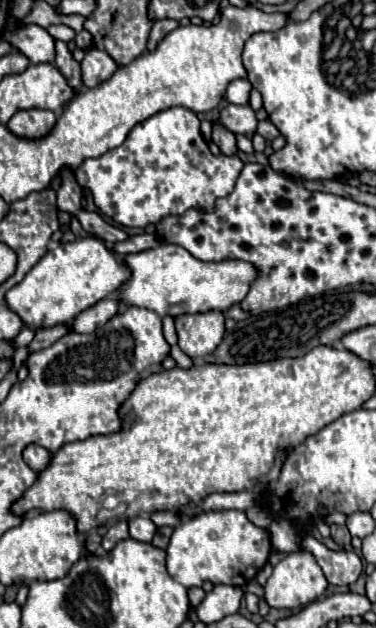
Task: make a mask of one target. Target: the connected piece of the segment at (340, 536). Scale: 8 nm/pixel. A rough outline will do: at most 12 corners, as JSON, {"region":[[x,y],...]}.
{"region":[[330,525],[332,539],[338,545],[350,543],[344,525]]}

